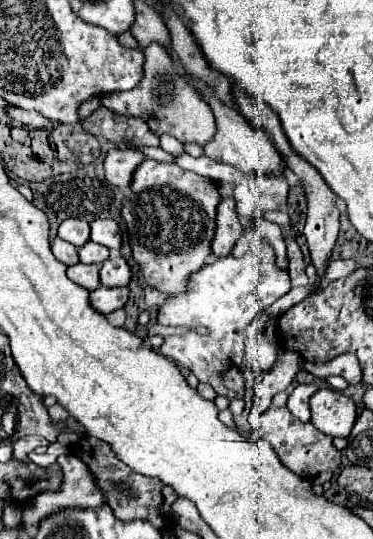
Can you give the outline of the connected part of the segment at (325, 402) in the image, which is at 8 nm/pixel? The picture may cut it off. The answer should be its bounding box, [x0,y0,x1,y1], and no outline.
[312,388,356,436]

